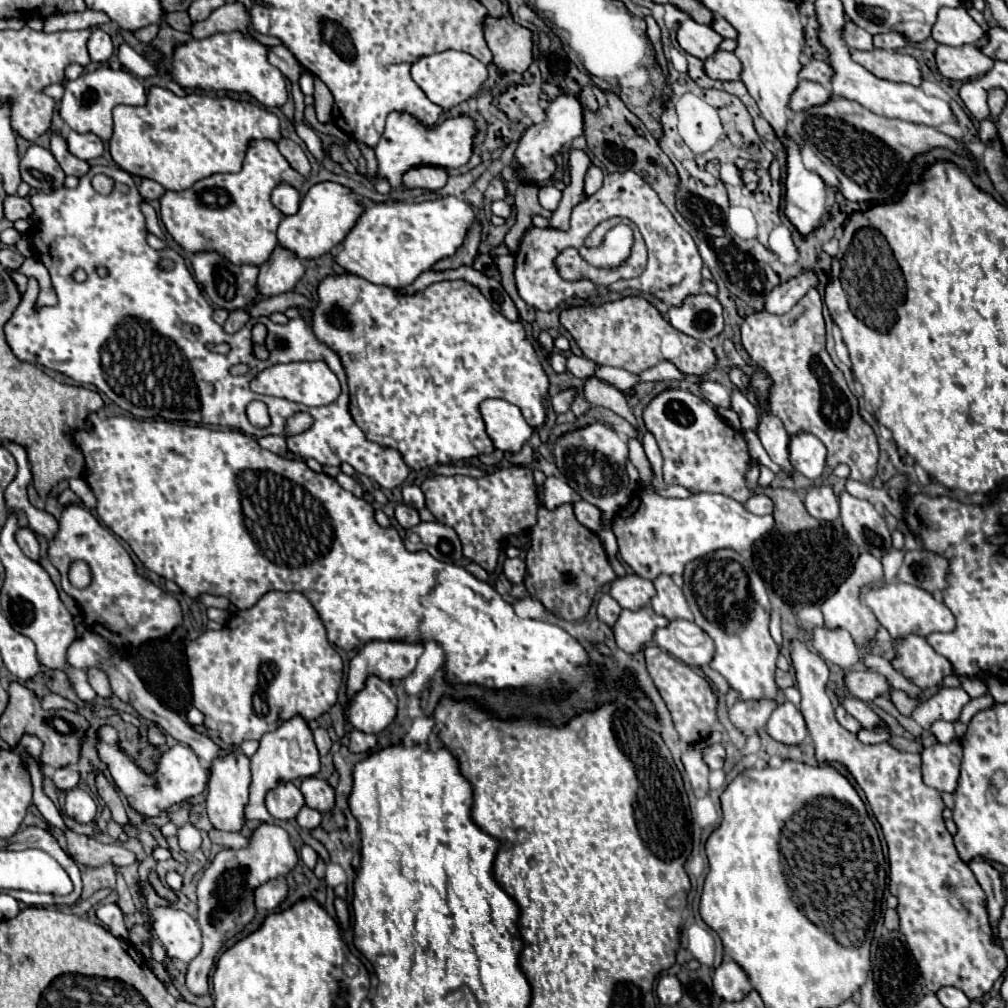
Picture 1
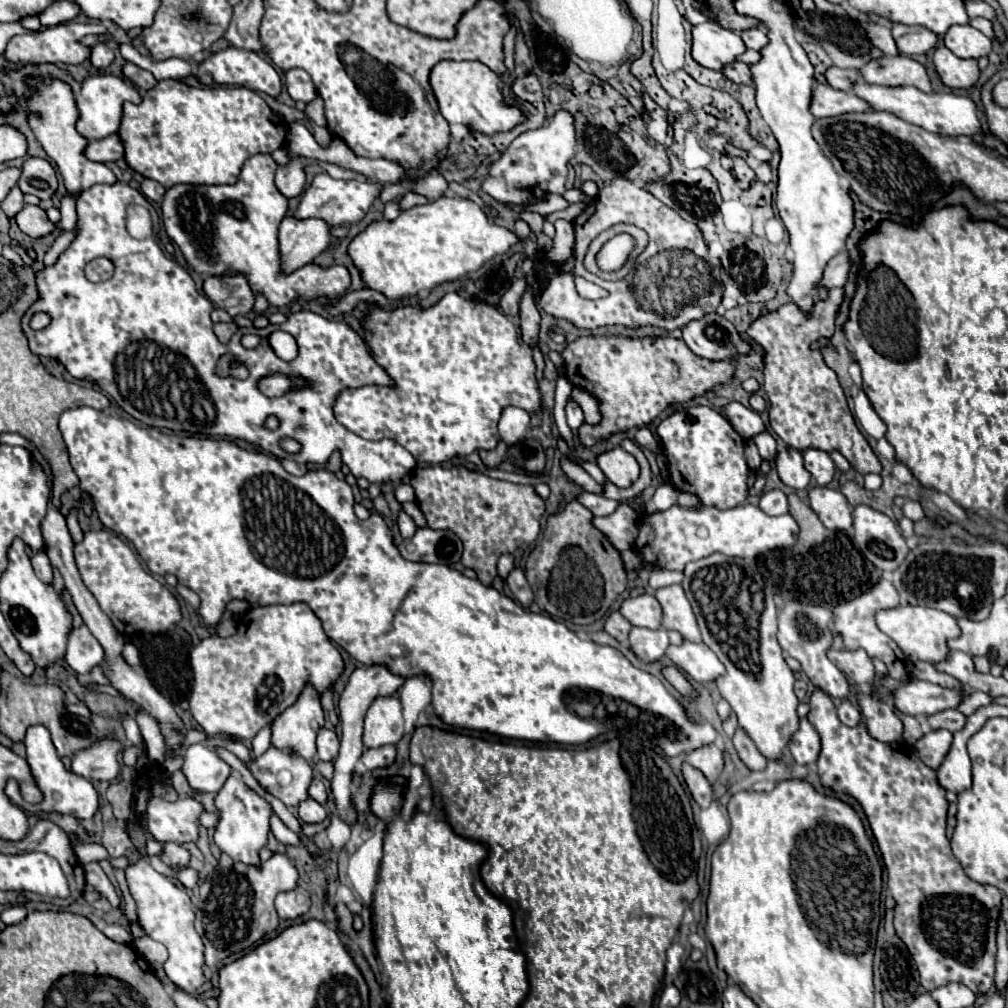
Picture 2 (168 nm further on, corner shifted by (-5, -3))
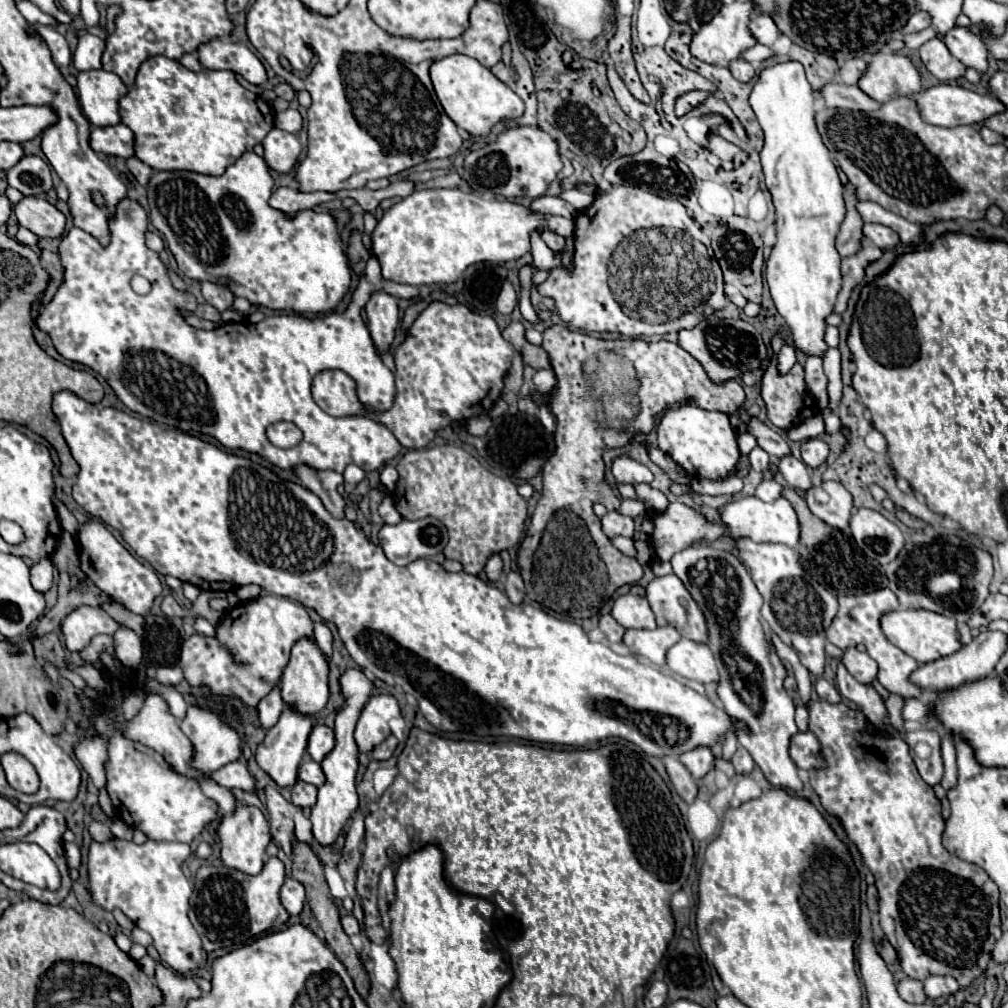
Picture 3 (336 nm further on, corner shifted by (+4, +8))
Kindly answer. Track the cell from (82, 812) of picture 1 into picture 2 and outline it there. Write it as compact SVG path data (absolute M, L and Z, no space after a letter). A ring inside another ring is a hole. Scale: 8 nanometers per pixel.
M30 726L26 732L26 738L24 738L24 746L26 746L26 760L32 768L32 774L36 776L36 780L40 784L40 790L44 792L44 800L40 804L28 804L26 800L22 800L16 782L10 780L4 788L4 792L12 800L12 804L16 804L22 810L32 812L32 814L36 814L36 812L62 812L62 814L70 814L80 820L92 818L94 812L98 810L98 794L96 794L94 786L90 784L90 780L74 774L72 770L68 770L64 766L64 762L60 760L58 752L50 740L50 732L44 726Z

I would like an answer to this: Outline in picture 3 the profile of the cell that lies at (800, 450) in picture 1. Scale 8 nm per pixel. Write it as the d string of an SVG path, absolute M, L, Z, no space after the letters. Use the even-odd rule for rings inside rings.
M807 439L801 443L801 459L811 469L817 469L819 465L823 465L827 455L829 455L829 447L821 439Z

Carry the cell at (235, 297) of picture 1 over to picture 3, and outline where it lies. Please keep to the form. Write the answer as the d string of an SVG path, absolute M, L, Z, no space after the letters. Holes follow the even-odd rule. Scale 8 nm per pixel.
M203 281L201 283L201 291L207 303L211 303L213 307L217 307L219 311L225 311L231 307L233 303L233 293L227 285L219 285L219 283L211 283L211 281Z

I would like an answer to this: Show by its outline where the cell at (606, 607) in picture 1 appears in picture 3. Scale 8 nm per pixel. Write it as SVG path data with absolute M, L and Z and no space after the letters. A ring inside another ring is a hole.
M605 613L605 615L601 617L601 621L599 621L599 629L607 635L609 641L621 641L621 639L623 639L623 633L625 633L625 629L613 619L611 613Z

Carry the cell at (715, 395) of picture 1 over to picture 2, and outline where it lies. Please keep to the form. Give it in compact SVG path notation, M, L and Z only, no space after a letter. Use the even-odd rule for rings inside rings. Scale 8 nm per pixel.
M730 402L726 408L724 408L730 424L734 424L734 430L744 438L744 440L750 440L754 436L758 436L760 432L766 430L762 418L758 412L742 406L740 402Z

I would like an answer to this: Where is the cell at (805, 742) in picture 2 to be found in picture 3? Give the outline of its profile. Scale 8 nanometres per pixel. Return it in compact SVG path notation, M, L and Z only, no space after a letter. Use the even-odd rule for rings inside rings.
M799 731L797 735L793 735L793 741L789 745L789 755L797 767L819 769L819 767L825 767L825 761L819 755L821 753L819 749L821 749L821 745L819 745L817 737L813 737L813 733Z

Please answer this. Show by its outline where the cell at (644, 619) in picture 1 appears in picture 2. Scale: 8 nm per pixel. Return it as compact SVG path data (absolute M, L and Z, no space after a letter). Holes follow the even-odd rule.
M632 628L630 632L630 648L644 662L656 662L664 658L666 648L672 644L682 644L682 636L678 632L648 630L648 628Z

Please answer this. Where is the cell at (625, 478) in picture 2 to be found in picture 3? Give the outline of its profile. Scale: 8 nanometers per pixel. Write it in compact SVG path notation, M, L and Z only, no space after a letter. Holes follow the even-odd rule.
M619 455L613 459L611 473L619 483L629 483L629 485L641 483L641 481L645 481L645 483L653 481L653 473L645 465L633 461L627 455Z

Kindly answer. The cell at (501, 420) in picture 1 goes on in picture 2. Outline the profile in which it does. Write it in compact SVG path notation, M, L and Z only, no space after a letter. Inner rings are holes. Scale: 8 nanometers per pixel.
M510 406L504 408L502 418L498 422L498 430L500 430L500 438L510 446L516 444L518 440L522 440L526 436L526 430L530 426L530 414L522 408Z

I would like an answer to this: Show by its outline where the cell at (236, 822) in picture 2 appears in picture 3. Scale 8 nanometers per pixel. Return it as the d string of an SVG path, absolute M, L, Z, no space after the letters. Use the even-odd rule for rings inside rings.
M237 805L233 813L221 817L217 835L221 841L221 859L227 867L239 869L249 875L255 875L263 869L263 855L265 855L267 843L271 841L271 835L269 835L269 823L261 813L261 809L253 805Z

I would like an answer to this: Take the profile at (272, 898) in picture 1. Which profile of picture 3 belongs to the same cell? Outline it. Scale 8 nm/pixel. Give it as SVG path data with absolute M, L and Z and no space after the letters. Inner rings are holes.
M293 877L285 879L285 883L281 887L281 903L287 909L287 913L289 915L299 915L301 909L303 909L303 901L305 901L303 885Z

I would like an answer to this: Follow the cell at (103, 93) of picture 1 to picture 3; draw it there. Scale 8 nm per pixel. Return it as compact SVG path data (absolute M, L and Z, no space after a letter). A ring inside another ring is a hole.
M105 69L83 71L77 75L77 89L81 111L93 127L119 123L117 101L127 93L127 87L115 73Z

